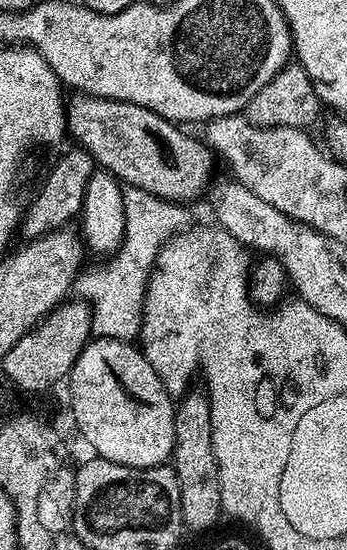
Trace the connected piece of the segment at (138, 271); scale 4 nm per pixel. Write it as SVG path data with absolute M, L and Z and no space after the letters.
M123 186L123 211L125 212L125 232L123 243L115 251L108 266L95 270L92 274L84 273L75 279L74 289L80 290L82 297L89 300L92 312L92 335L97 338L116 338L122 342L138 339L139 329L143 323L143 297L147 294L147 281L151 279L151 272L155 268L155 261L159 249L175 237L184 228L192 225L193 219L186 205L168 202L156 194L145 192L136 186Z

